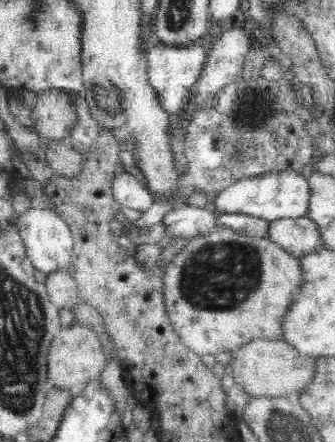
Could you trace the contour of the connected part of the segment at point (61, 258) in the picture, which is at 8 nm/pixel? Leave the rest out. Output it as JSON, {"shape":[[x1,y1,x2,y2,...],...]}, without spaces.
{"shape":[[39,204,25,211,18,221,17,228,23,244,35,269,49,275,57,270,67,270,73,258,74,237,69,225,55,212]]}

